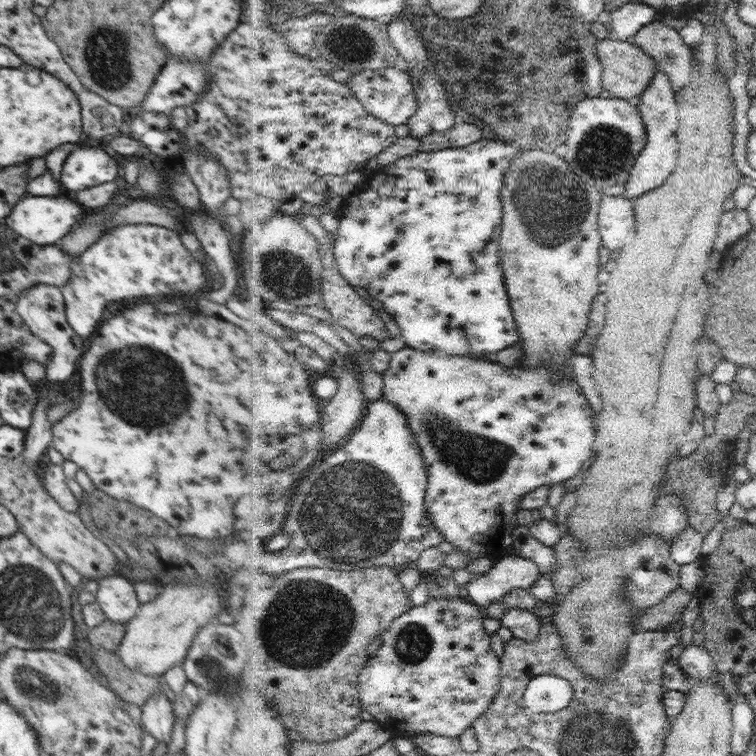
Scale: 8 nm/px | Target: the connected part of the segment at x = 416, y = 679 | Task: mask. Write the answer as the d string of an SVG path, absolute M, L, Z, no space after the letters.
M470 598L436 600L417 606L396 619L384 634L384 642L359 680L365 710L369 711L396 737L416 737L432 733L457 738L484 716L503 687L502 658L492 648L492 634L486 632L486 612Z

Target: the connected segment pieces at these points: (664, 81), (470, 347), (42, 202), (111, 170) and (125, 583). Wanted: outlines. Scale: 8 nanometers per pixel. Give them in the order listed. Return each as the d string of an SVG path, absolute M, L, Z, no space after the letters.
M660 70L656 73L648 90L643 94L638 104L648 126L649 143L639 156L633 168L631 179L627 184L626 197L637 200L647 192L660 188L671 178L679 163L681 142L679 141L679 127L681 126L679 100L674 91L674 83L667 72Z
M488 137L482 139L481 142L460 148L448 146L446 149L433 152L420 149L394 164L381 167L376 177L368 179L362 187L349 195L347 205L339 211L341 220L334 251L341 272L354 286L364 287L384 304L384 310L397 321L401 329L401 338L405 339L409 346L430 353L488 358L492 352L500 352L520 342L519 324L509 295L501 242L505 219L503 190L507 187L508 171L515 164L515 160L521 157L523 149L508 141L488 140Z
M27 194L19 199L8 216L8 226L21 237L30 240L34 244L48 245L59 244L60 240L78 226L84 217L84 209L78 202L67 197L34 196Z
M79 146L64 161L60 180L68 190L86 190L121 179L121 163L118 156L104 146Z
M116 574L100 579L98 583L100 587L96 602L108 620L126 624L137 615L141 603L136 596L132 579Z

